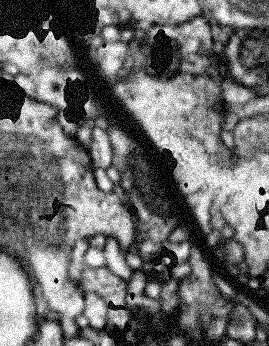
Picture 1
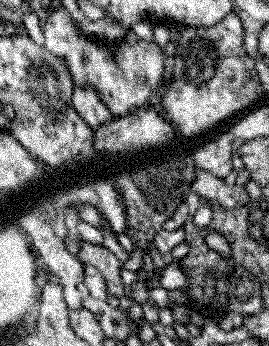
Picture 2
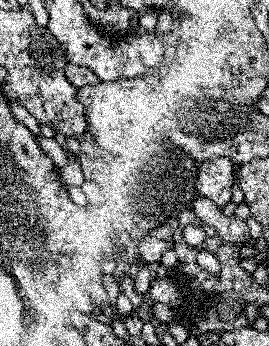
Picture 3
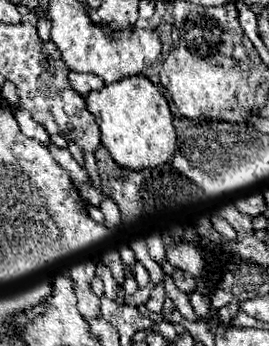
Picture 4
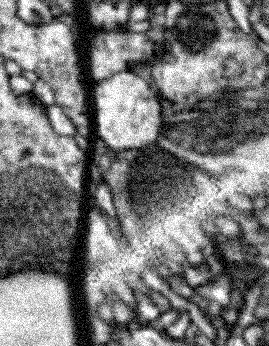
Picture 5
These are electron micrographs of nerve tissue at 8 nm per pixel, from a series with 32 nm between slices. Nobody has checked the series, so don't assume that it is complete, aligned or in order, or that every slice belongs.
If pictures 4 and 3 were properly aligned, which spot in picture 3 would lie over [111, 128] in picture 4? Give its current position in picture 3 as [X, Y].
[100, 119]

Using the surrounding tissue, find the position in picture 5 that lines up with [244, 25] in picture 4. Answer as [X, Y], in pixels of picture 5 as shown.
[239, 18]

